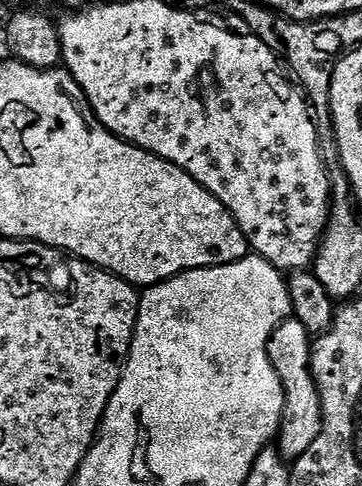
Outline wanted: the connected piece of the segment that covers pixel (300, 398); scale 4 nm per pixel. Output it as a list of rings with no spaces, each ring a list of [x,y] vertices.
[[[287,319],[276,326],[268,343],[270,361],[276,367],[286,392],[282,422],[278,424],[276,434],[277,448],[286,455],[297,455],[308,451],[308,447],[316,443],[316,435],[320,433],[322,426],[322,404],[310,370],[311,348],[312,334],[306,329],[304,323],[295,319]]]

